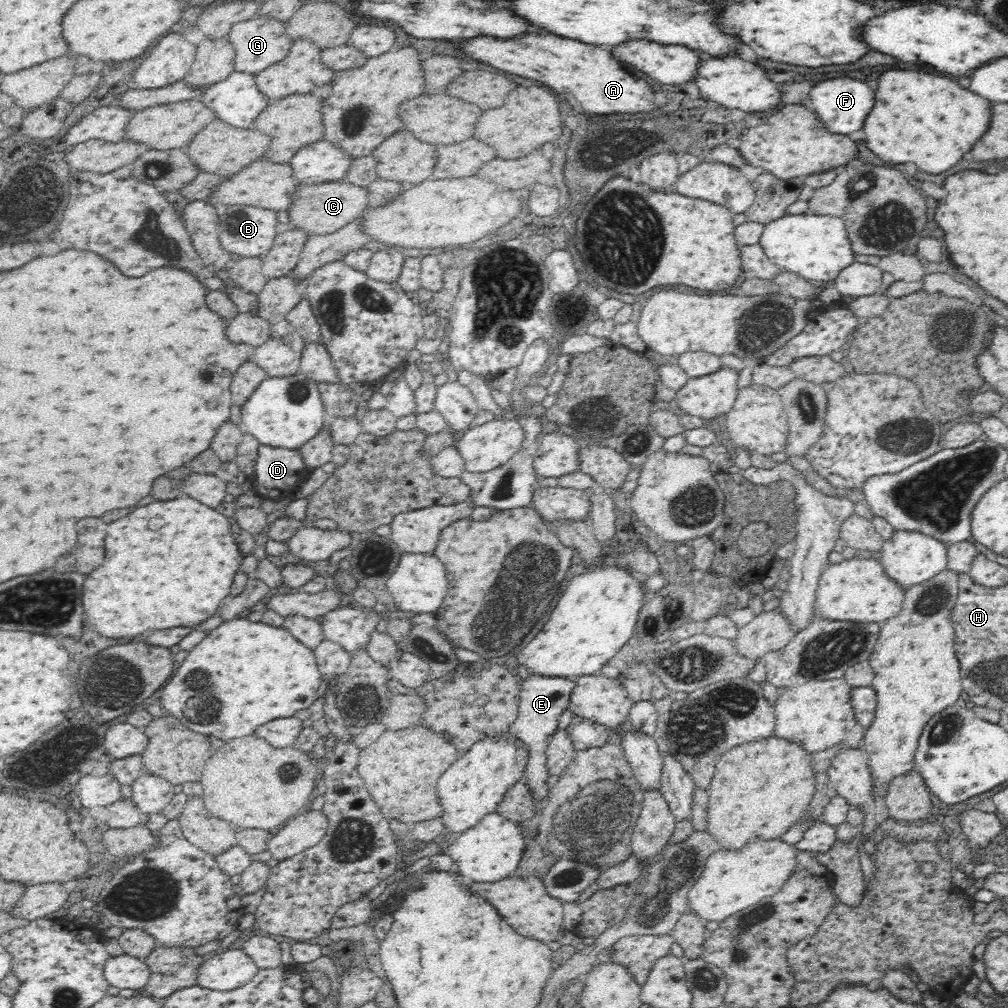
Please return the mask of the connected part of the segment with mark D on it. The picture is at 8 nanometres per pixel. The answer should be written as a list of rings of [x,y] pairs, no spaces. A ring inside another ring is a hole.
[[[260,445],[252,489],[262,498],[277,499],[304,480],[306,467],[297,450]]]

